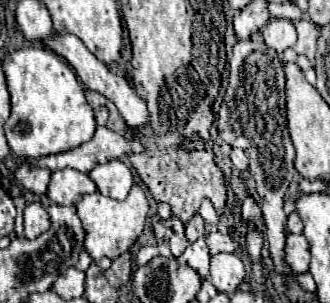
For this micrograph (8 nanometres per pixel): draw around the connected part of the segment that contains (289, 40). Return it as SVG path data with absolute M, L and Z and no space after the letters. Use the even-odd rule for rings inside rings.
M270 18L268 24L262 28L262 36L266 46L274 48L278 54L296 44L296 28L292 20L286 18Z

